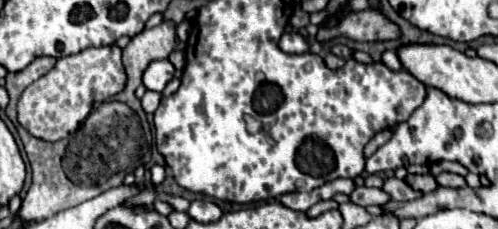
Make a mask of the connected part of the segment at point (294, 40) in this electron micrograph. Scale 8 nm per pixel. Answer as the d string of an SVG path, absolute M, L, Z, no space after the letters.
M286 32L280 38L280 50L286 54L304 54L304 52L308 52L308 42L298 32Z

